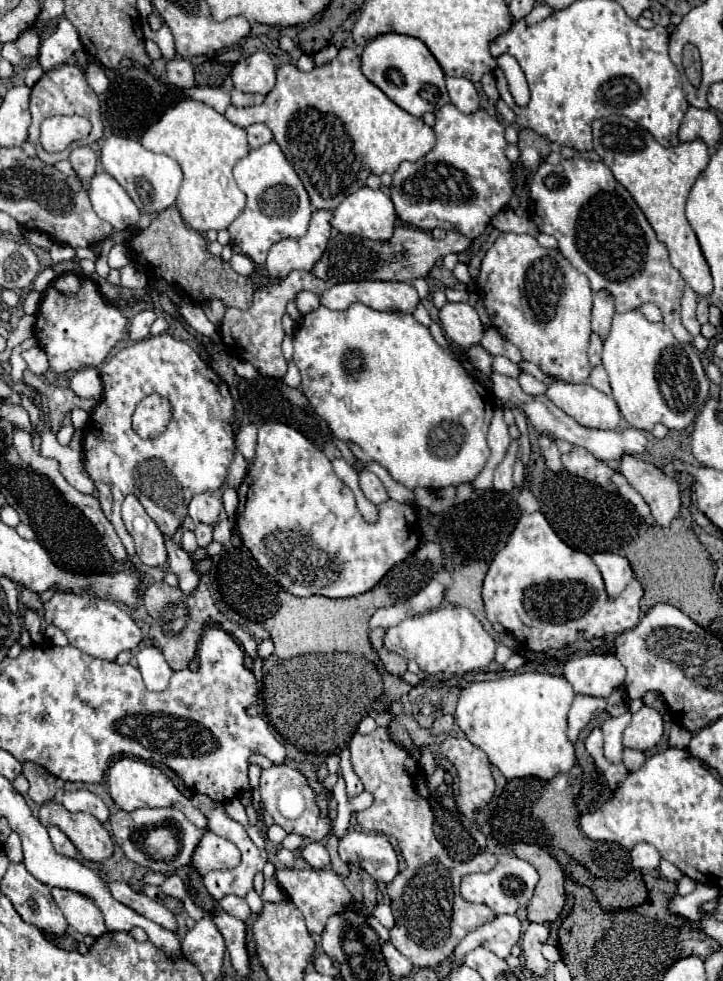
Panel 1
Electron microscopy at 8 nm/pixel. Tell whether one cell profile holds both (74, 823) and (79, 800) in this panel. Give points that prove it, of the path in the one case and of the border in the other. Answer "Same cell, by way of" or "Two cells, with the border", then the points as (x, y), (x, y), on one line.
Two cells, with the border (60, 800), (69, 812), (86, 812), (92, 814), (99, 822), (103, 823)

